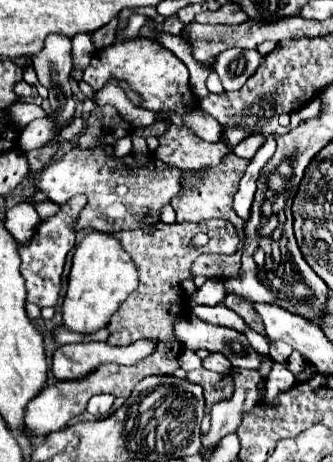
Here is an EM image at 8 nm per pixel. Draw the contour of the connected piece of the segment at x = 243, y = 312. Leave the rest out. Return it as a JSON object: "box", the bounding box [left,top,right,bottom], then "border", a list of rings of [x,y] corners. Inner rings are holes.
{"box":[224,293,264,335],"border":[[[228,293],[226,299],[224,299],[224,305],[230,307],[234,313],[238,313],[254,331],[262,333],[264,335],[264,325],[262,325],[262,319],[258,317],[256,309],[254,309],[254,303],[244,299],[244,297],[238,297],[234,293]]]}

